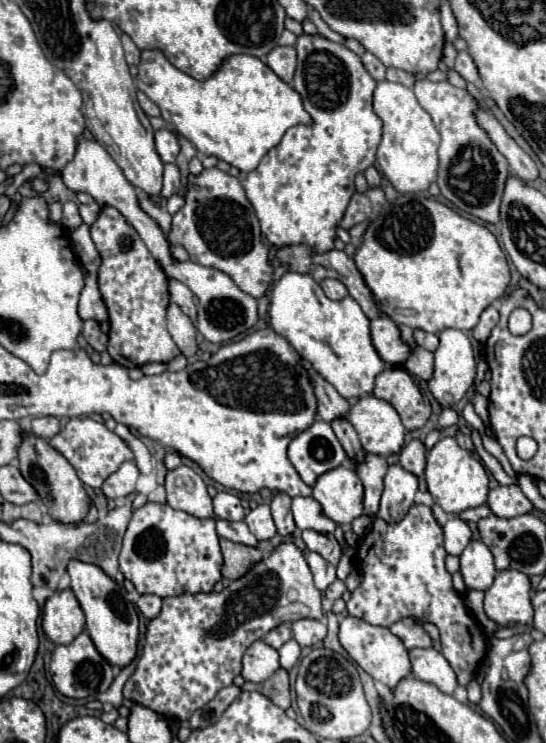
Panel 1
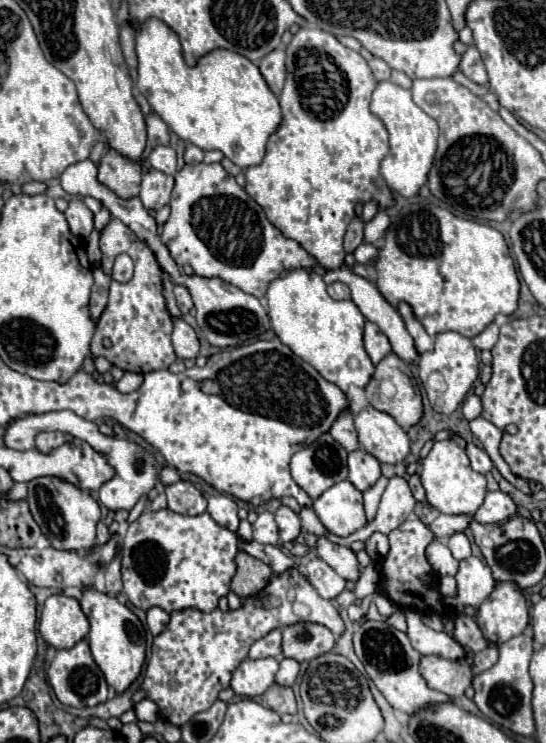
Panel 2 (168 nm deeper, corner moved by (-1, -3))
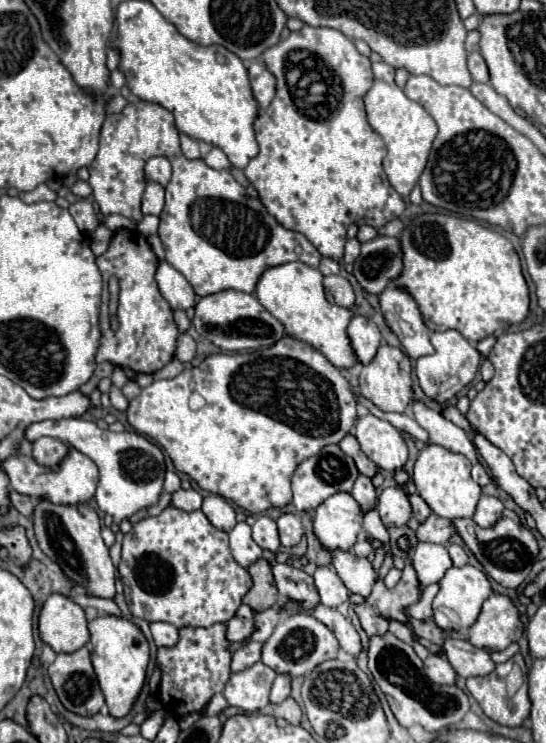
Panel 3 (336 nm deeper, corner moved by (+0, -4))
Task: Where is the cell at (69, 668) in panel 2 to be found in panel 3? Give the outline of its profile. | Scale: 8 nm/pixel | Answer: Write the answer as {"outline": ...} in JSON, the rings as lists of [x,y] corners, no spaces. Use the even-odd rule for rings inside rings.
{"outline":[[[86,647],[74,653],[60,653],[50,665],[48,675],[62,705],[82,717],[92,717],[104,705],[104,695],[96,681]]]}

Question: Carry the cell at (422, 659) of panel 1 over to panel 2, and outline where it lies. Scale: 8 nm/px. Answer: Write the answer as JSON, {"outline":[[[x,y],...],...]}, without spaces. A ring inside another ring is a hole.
{"outline":[[[423,656],[419,674],[425,678],[429,688],[443,692],[449,698],[463,696],[465,688],[471,686],[473,680],[473,672],[467,664],[451,662],[441,656]]]}

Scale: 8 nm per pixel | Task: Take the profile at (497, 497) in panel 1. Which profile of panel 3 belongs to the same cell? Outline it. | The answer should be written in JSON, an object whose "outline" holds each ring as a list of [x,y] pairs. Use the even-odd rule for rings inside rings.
{"outline":[[[482,495],[478,505],[476,505],[476,513],[474,513],[474,521],[480,525],[480,527],[492,527],[500,515],[504,511],[504,505],[500,499],[496,497],[490,497],[490,495]]]}

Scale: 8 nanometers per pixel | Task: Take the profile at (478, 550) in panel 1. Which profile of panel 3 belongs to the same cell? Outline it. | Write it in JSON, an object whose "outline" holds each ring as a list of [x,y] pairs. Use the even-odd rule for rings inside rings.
{"outline":[[[464,565],[464,567],[450,567],[446,571],[446,575],[440,579],[440,589],[432,601],[432,611],[434,611],[434,623],[444,631],[444,633],[452,633],[452,631],[460,631],[460,629],[468,629],[480,609],[482,609],[482,603],[488,599],[488,595],[492,593],[492,587],[490,587],[490,581],[488,577],[472,567],[472,565]]]}

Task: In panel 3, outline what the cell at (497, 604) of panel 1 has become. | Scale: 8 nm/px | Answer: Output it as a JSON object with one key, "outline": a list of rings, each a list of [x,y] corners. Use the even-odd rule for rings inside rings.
{"outline":[[[492,593],[476,619],[476,623],[470,627],[468,641],[478,649],[488,651],[502,651],[510,643],[518,641],[522,637],[522,621],[518,609],[512,605],[512,601],[506,595]]]}

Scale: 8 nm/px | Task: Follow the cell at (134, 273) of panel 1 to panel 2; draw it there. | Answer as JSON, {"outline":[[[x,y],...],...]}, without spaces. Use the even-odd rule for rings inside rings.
{"outline":[[[111,218],[111,222],[101,230],[101,268],[105,274],[111,274],[113,262],[119,254],[129,254],[133,264],[135,264],[135,274],[129,282],[117,282],[111,280],[109,286],[109,302],[107,308],[103,310],[99,322],[97,322],[97,332],[91,342],[91,354],[93,358],[105,356],[113,366],[127,370],[127,372],[139,372],[147,374],[153,370],[163,370],[169,368],[177,360],[175,350],[171,346],[171,314],[167,312],[165,296],[163,296],[163,282],[161,282],[161,268],[153,256],[153,252],[117,218]],[[103,338],[111,340],[111,346],[103,346]]]}

